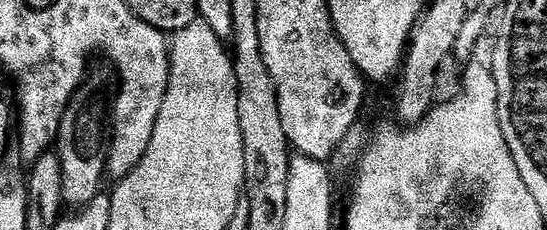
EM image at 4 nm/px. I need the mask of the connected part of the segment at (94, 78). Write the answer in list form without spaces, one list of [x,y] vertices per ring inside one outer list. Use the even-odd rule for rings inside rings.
[[[94,64],[87,69],[86,78],[78,85],[78,91],[72,96],[58,129],[56,153],[64,176],[62,200],[70,208],[81,208],[96,200],[96,196],[104,190],[102,178],[107,177],[106,158],[110,155],[112,115],[120,79],[113,65],[102,65],[106,66]]]

